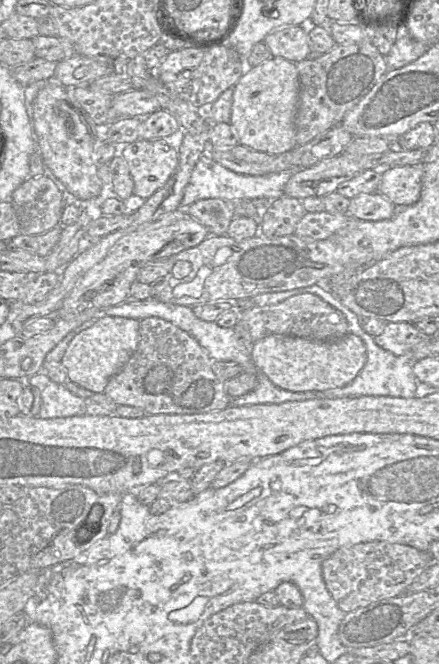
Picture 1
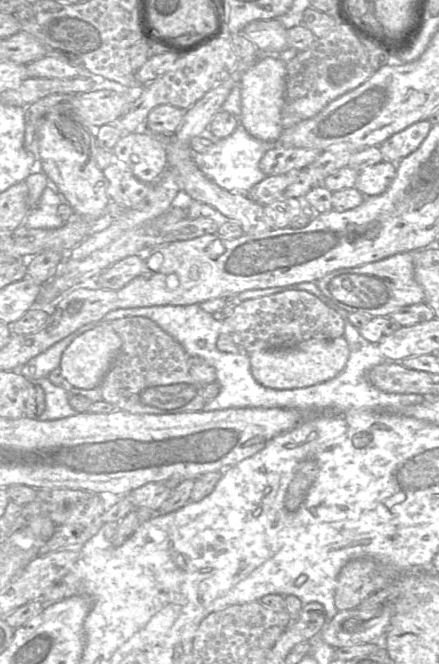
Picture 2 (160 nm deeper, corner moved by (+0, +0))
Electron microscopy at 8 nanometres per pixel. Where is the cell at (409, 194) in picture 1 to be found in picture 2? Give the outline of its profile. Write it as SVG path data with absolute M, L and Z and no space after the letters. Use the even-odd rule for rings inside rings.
M379 162L359 171L355 187L364 196L382 194L396 176L396 163Z

